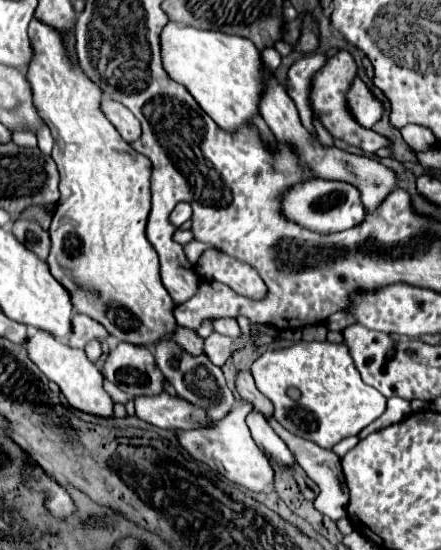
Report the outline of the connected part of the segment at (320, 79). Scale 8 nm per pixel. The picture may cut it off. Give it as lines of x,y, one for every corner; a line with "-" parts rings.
341,50
335,56
331,56
329,62
327,62
327,68
319,70
315,80
313,80
313,88
311,88
313,112
321,114
321,120
325,124
325,128
335,138
341,138
341,140
345,140
349,144
355,144
355,146
363,148
363,152
367,152
367,154
375,154
381,148
389,148
391,140
387,136
381,136
381,134
361,126
355,120
355,116
351,114
351,110
347,108
347,92
349,92
349,86
351,86
351,82
355,78
357,78
357,62
355,62
355,58
347,50

